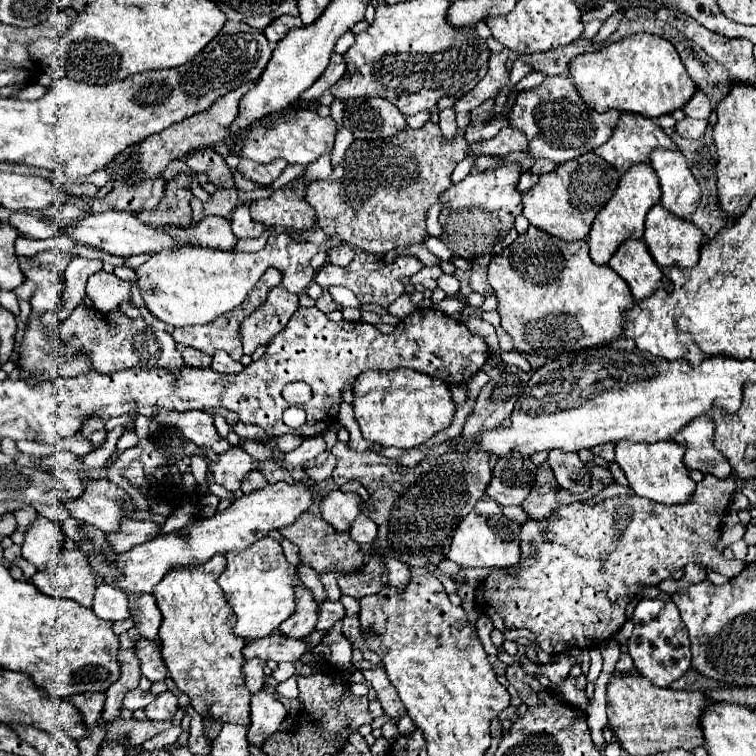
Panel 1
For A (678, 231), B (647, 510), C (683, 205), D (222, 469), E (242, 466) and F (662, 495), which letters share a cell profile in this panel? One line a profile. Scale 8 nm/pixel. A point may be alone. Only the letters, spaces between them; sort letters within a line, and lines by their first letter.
A
B
C
D E
F

